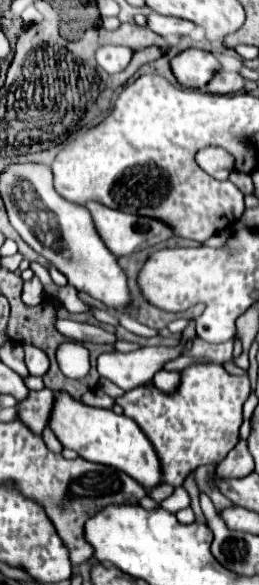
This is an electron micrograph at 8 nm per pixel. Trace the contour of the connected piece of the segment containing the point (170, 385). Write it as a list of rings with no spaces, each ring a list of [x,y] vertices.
[[[162,369],[155,374],[153,384],[158,385],[158,388],[165,393],[172,393],[178,385],[178,373],[168,373]]]

